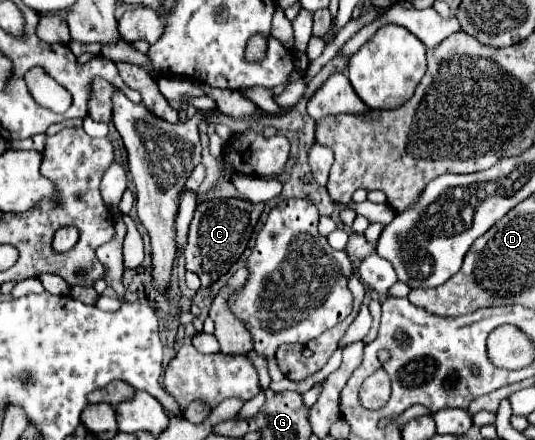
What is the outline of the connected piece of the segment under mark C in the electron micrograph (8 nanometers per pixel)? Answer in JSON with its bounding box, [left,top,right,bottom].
[183,199,263,287]

